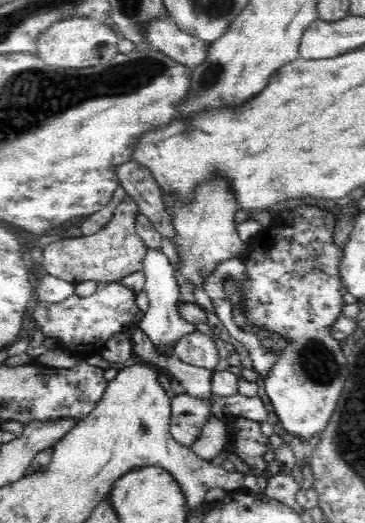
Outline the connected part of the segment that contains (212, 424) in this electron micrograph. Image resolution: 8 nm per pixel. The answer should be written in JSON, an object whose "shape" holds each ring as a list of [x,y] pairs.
{"shape":[[[211,416],[205,424],[203,424],[203,432],[197,438],[197,442],[193,442],[189,449],[196,456],[211,462],[217,454],[227,448],[227,428],[224,421]]]}

